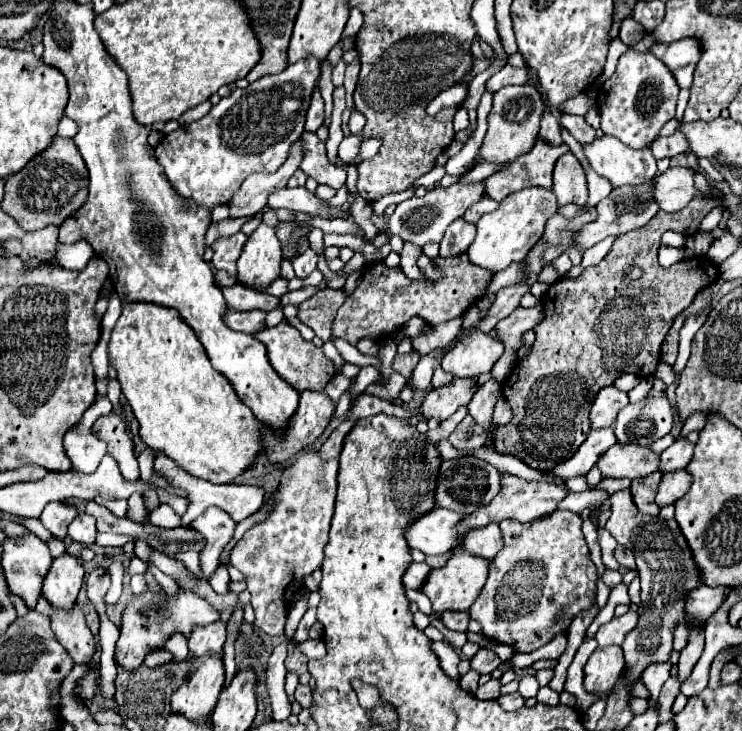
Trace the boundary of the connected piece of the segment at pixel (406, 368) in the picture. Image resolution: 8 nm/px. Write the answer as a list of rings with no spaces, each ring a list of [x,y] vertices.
[[[412,350],[410,354],[396,354],[392,368],[394,368],[396,372],[400,372],[400,374],[408,380],[410,374],[412,374],[412,370],[414,370],[414,364],[416,364],[418,360],[420,360],[420,354],[418,354],[416,350]]]

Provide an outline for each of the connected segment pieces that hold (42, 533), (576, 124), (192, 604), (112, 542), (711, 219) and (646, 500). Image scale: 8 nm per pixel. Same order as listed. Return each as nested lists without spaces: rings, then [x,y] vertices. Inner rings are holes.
[[[22,520],[20,524],[26,526],[30,532],[34,532],[34,534],[36,534],[40,540],[44,540],[44,542],[50,542],[50,540],[54,538],[52,534],[48,534],[48,530],[46,530],[38,520]]]
[[[560,112],[560,124],[562,124],[564,128],[568,128],[568,132],[570,132],[580,144],[592,142],[592,138],[596,136],[594,128],[584,120],[584,116],[576,116],[576,114],[564,114],[564,112]]]
[[[148,590],[142,598],[134,598],[130,606],[126,606],[126,610],[122,612],[122,626],[120,626],[120,638],[116,642],[116,662],[122,664],[126,670],[134,670],[142,664],[146,652],[150,648],[164,648],[164,640],[180,630],[184,632],[186,636],[190,634],[190,628],[192,624],[210,624],[214,620],[218,620],[218,612],[206,602],[202,600],[200,596],[192,594],[192,592],[186,592],[186,590],[180,590],[180,596],[178,600],[170,600],[168,598],[168,606],[166,606],[166,612],[160,612],[156,610],[154,606],[154,596],[152,592]]]
[[[100,534],[96,536],[96,544],[98,546],[124,546],[126,542],[130,542],[134,538],[128,538],[128,536],[116,536],[116,534]]]
[[[720,206],[712,209],[702,220],[699,232],[710,232],[718,227],[723,216],[724,209]]]
[[[652,472],[644,478],[636,478],[632,480],[632,486],[630,486],[630,492],[632,492],[632,498],[634,498],[634,504],[638,506],[638,510],[642,514],[650,514],[650,516],[658,516],[660,508],[656,506],[654,502],[654,496],[658,492],[658,484],[660,484],[660,478],[662,478],[662,472]]]

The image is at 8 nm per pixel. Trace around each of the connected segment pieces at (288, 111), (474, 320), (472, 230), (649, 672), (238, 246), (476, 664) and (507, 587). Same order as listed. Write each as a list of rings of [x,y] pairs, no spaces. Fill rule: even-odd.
[[[308,56],[280,74],[264,76],[246,88],[234,88],[204,118],[164,136],[154,148],[154,156],[176,194],[212,210],[232,200],[246,176],[278,170],[290,146],[304,132],[306,110],[318,76],[320,62]]]
[[[476,304],[470,306],[468,310],[462,315],[462,328],[473,328],[480,322],[481,317],[479,315],[479,309]]]
[[[458,218],[452,222],[440,240],[440,256],[458,256],[468,250],[476,236],[476,226],[466,222],[464,218]]]
[[[654,663],[649,665],[642,674],[642,681],[649,690],[652,699],[654,700],[654,709],[658,709],[658,696],[661,690],[662,684],[668,679],[668,672],[672,664],[666,663]]]
[[[238,232],[230,238],[224,238],[224,240],[216,240],[212,244],[214,248],[214,258],[212,258],[212,266],[214,268],[222,268],[226,270],[232,278],[236,278],[236,260],[240,256],[240,250],[244,248],[244,242],[246,242],[246,234]]]
[[[480,648],[480,652],[470,660],[472,668],[478,672],[478,674],[490,674],[492,670],[496,670],[500,666],[500,658],[492,652],[492,650],[486,650],[486,648]]]
[[[554,510],[546,520],[536,524],[520,524],[514,520],[500,522],[504,534],[504,548],[496,554],[490,564],[486,586],[482,588],[476,602],[470,606],[470,618],[482,624],[482,632],[516,652],[534,652],[550,642],[558,632],[564,632],[570,620],[596,600],[598,572],[590,560],[590,552],[582,534],[582,518],[568,510]],[[564,612],[566,616],[556,622],[554,616]]]

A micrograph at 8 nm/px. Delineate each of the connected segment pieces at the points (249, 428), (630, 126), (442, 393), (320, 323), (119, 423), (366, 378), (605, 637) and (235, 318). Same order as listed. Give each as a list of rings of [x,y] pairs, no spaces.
[[[122,302],[120,322],[116,322],[108,342],[108,360],[118,372],[122,394],[140,424],[142,442],[158,452],[164,452],[188,474],[214,484],[228,484],[262,452],[260,422],[254,418],[252,410],[240,402],[228,378],[214,372],[204,346],[176,310],[150,302]]]
[[[630,50],[620,56],[616,72],[602,84],[602,92],[596,102],[602,118],[602,132],[616,136],[632,148],[646,148],[658,138],[660,128],[674,118],[676,98],[678,84],[672,72],[650,52]]]
[[[454,378],[454,382],[446,388],[434,388],[428,392],[426,400],[422,402],[422,418],[430,420],[436,418],[438,422],[450,418],[460,406],[466,406],[472,398],[474,378]]]
[[[324,288],[318,294],[314,294],[312,298],[308,298],[306,302],[302,302],[298,306],[298,320],[304,322],[306,326],[310,326],[316,336],[320,336],[322,340],[328,340],[332,336],[332,320],[338,312],[338,308],[342,306],[346,298],[344,288]]]
[[[110,412],[108,416],[100,416],[92,426],[92,434],[108,444],[108,454],[120,464],[120,472],[126,480],[136,480],[140,476],[132,440],[128,438],[126,424],[118,414]]]
[[[364,366],[361,368],[358,376],[356,377],[356,382],[350,390],[352,402],[356,397],[366,390],[366,388],[372,383],[378,383],[380,379],[380,372],[373,366]]]
[[[628,610],[626,614],[616,616],[616,618],[612,618],[608,624],[600,626],[598,632],[596,632],[598,648],[610,646],[610,644],[622,644],[624,634],[628,634],[628,632],[636,626],[636,622],[638,622],[638,612]]]
[[[228,310],[226,312],[226,324],[232,330],[244,332],[244,334],[256,334],[260,330],[264,330],[264,318],[266,312],[262,310],[248,310],[248,312],[236,312],[236,310]]]

